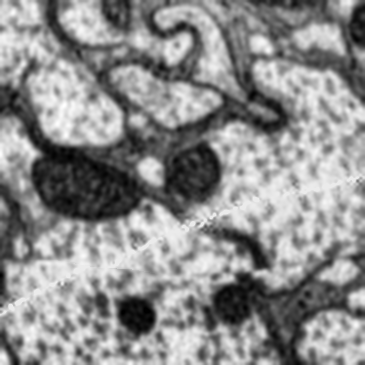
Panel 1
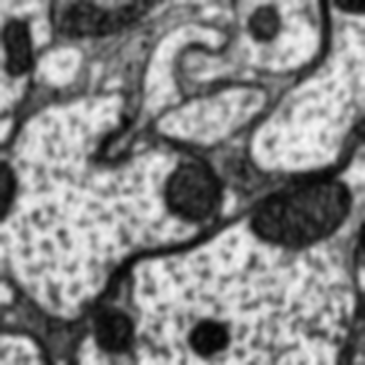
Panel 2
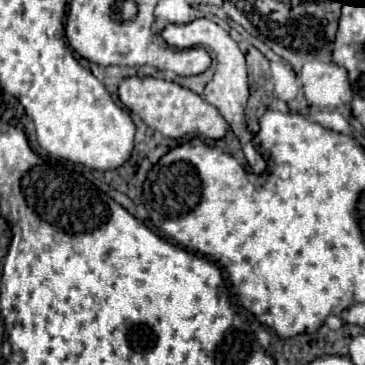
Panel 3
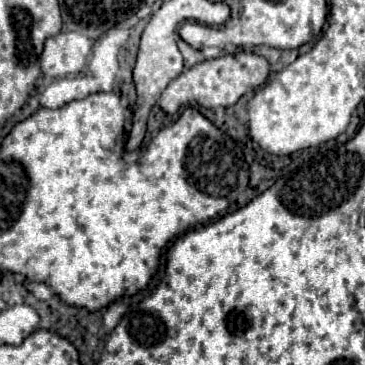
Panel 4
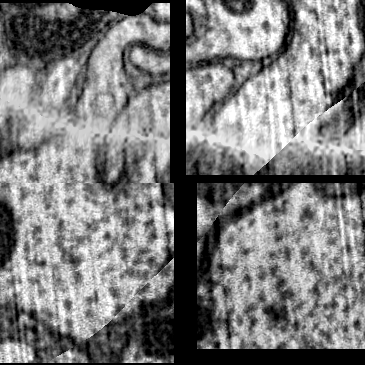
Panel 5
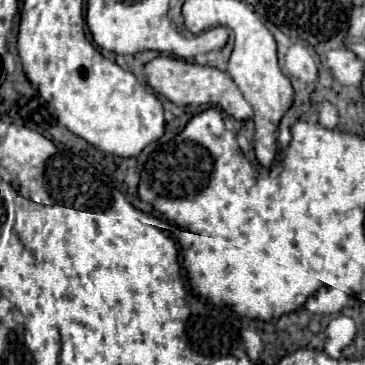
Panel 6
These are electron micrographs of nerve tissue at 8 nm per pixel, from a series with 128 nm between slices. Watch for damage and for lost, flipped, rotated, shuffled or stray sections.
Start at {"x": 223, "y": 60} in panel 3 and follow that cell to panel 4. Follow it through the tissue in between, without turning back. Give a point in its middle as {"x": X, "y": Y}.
{"x": 159, "y": 63}

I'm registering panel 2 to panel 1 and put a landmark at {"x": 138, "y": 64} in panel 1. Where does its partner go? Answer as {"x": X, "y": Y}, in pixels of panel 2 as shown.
{"x": 238, "y": 89}

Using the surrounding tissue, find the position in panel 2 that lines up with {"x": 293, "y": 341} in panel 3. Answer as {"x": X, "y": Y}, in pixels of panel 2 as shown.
{"x": 64, "y": 327}

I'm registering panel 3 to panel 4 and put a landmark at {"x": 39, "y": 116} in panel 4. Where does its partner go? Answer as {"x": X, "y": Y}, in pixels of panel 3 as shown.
{"x": 345, "y": 146}

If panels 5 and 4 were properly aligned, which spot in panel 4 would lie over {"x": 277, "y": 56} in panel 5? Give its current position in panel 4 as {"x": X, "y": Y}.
{"x": 313, "y": 46}

